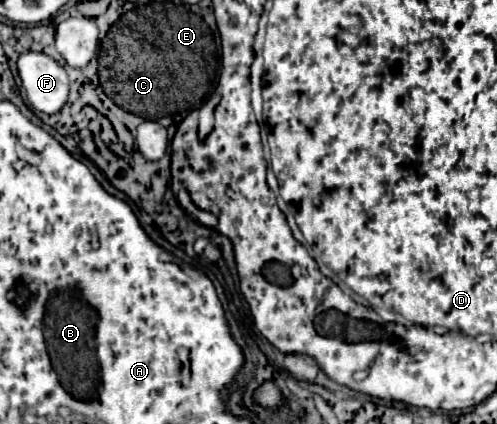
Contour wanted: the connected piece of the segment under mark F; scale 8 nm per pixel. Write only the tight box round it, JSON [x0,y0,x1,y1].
[17,52,69,114]

